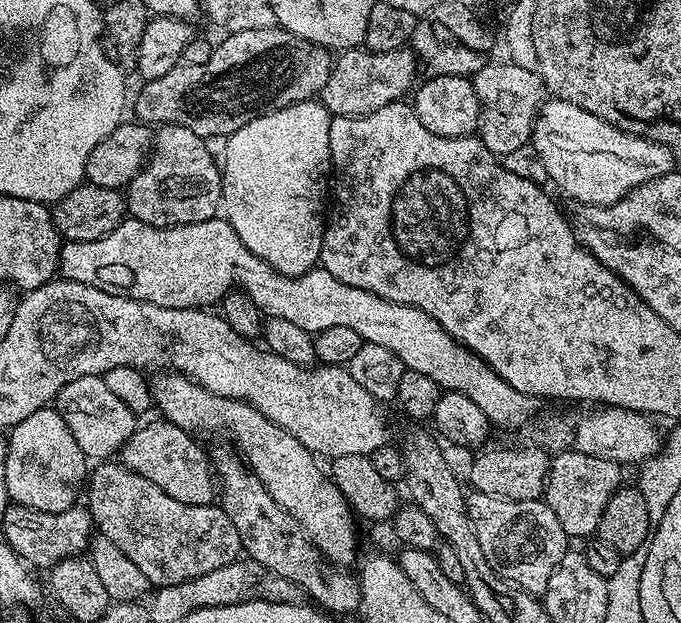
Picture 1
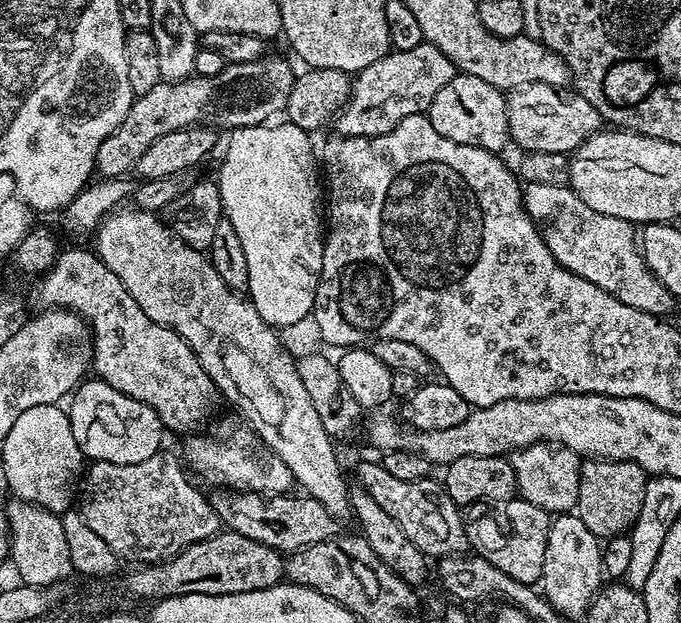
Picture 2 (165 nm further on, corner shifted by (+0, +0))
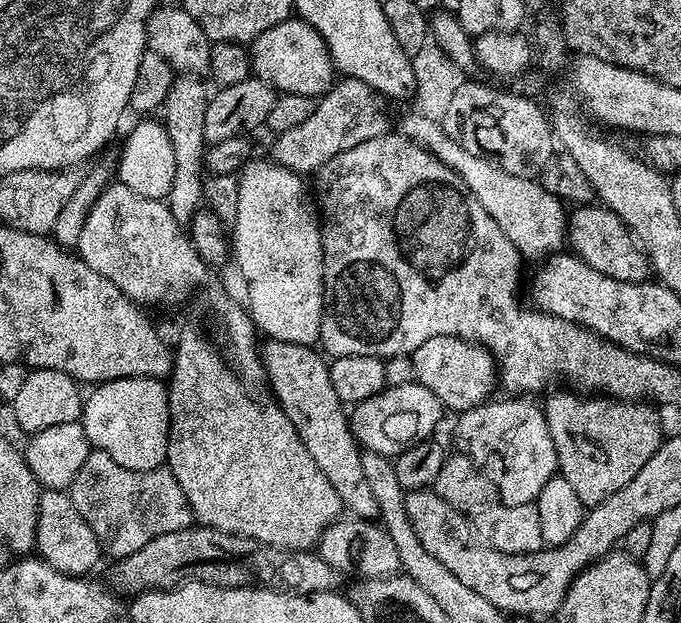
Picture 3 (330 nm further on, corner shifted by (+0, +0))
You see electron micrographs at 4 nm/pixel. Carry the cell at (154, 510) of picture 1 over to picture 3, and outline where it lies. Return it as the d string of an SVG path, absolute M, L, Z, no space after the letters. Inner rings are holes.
M92 450L74 477L70 495L78 514L82 514L90 530L94 530L101 549L112 558L134 554L142 550L146 542L158 538L158 534L170 534L193 523L186 494L182 494L182 486L178 486L167 466L135 472L118 466L110 454Z

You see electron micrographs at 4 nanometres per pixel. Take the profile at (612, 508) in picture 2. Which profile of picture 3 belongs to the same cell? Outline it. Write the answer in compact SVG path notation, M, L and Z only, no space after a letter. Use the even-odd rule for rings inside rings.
M572 390L563 391L549 391L542 400L546 426L550 426L550 438L554 438L556 467L584 505L601 504L610 494L622 490L658 450L662 442L660 416L648 402L589 398Z

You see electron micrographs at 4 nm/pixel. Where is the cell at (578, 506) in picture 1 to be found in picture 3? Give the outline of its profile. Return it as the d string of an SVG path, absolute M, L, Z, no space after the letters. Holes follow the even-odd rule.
M504 398L508 400L489 399L477 408L459 413L456 419L456 440L472 463L492 480L496 487L499 503L506 506L531 504L542 494L542 486L557 475L556 451L554 438L550 438L550 426L546 426L544 409L539 403L531 404L528 398Z

